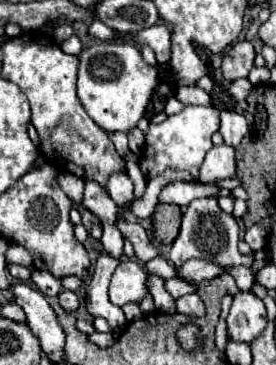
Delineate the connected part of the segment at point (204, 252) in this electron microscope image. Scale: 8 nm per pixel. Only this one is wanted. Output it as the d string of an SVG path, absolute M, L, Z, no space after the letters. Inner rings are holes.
M200 198L200 200L192 200L188 210L182 216L182 228L178 238L172 244L170 250L170 260L174 262L174 266L182 266L186 260L190 258L214 258L214 262L232 268L236 264L244 264L250 266L254 256L242 256L238 252L238 224L234 220L234 216L226 216L220 208L216 198Z

